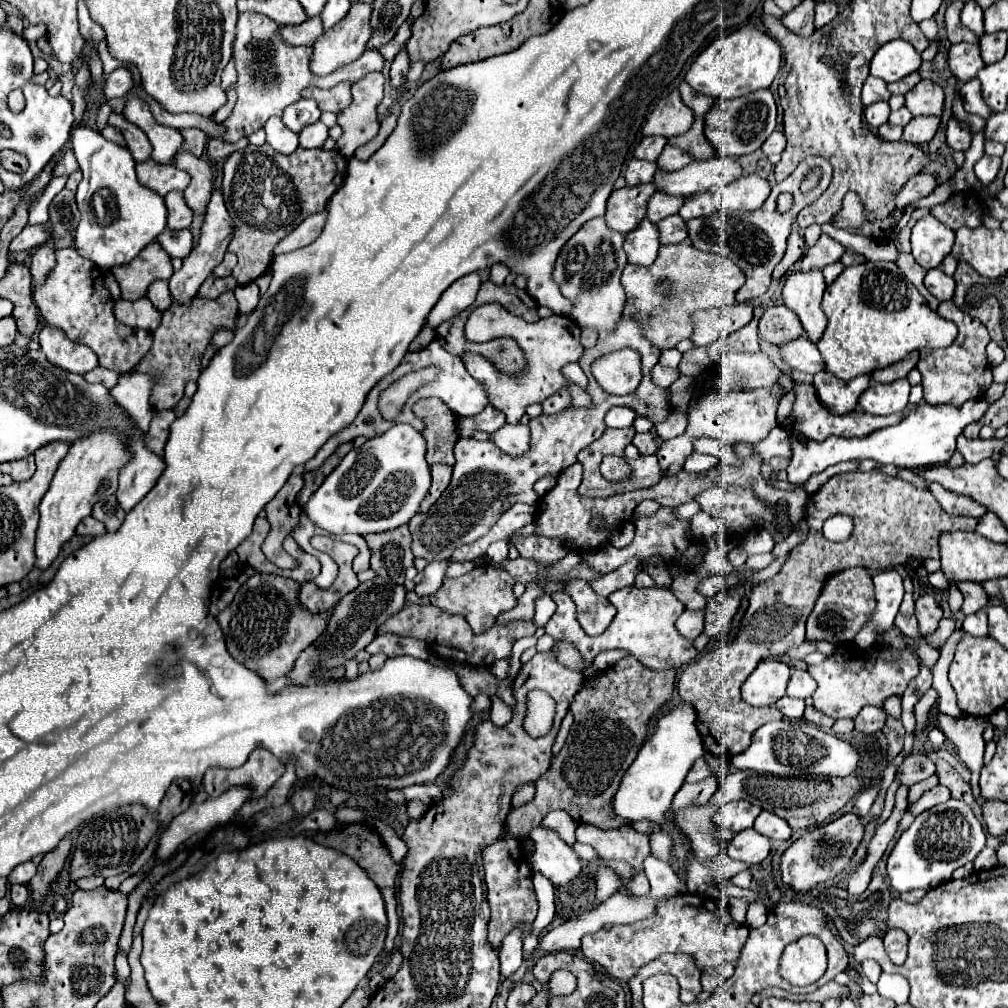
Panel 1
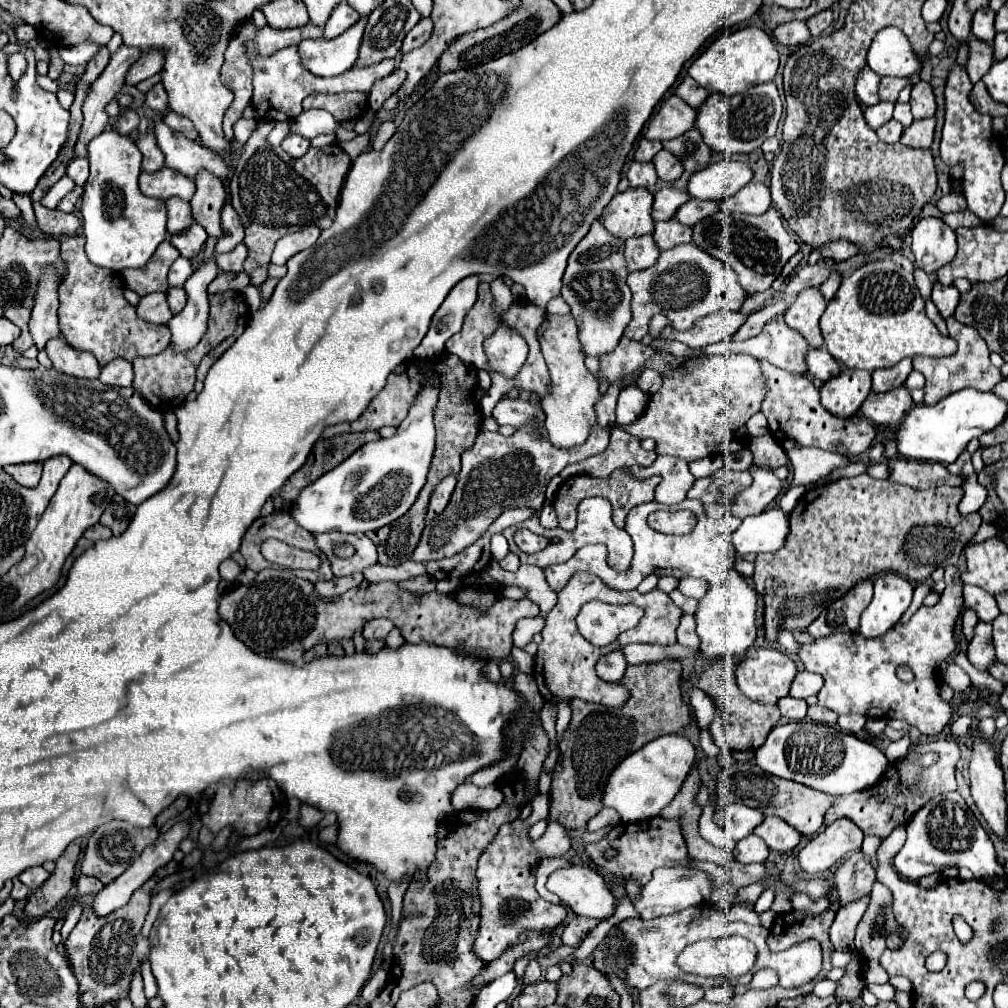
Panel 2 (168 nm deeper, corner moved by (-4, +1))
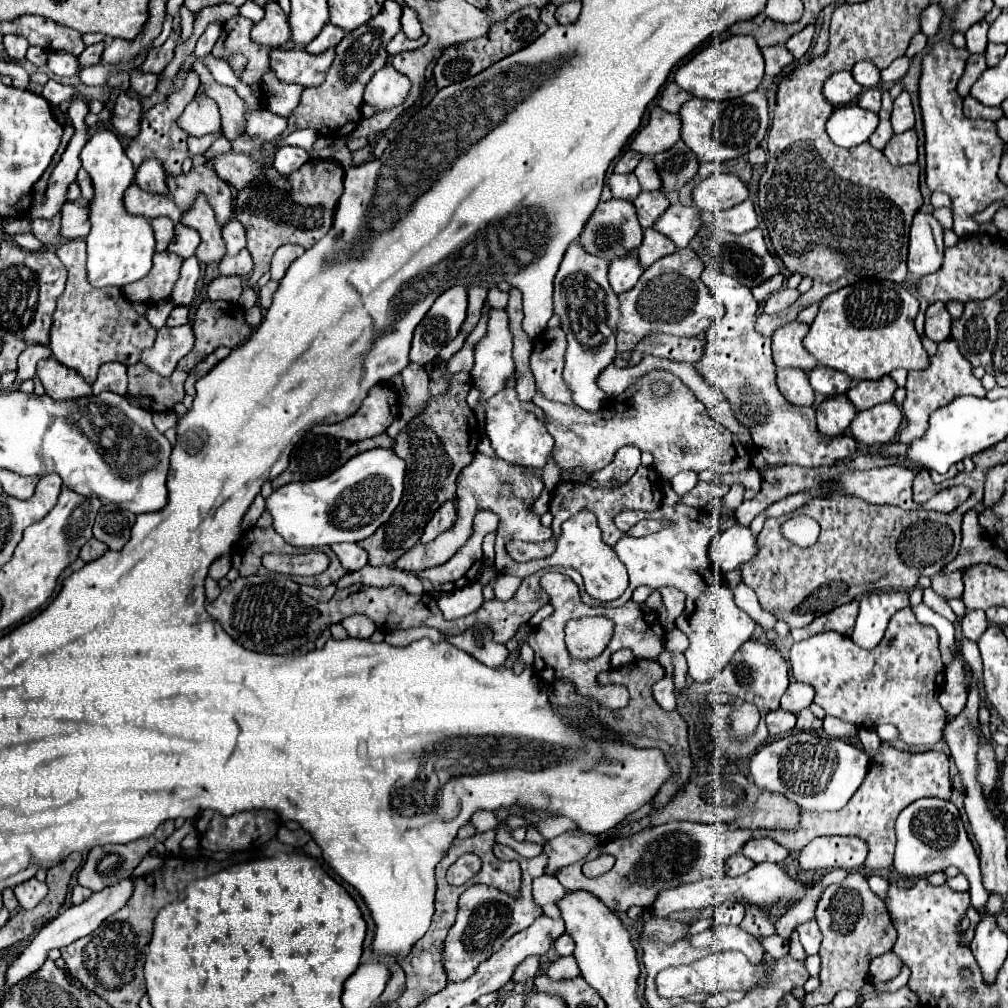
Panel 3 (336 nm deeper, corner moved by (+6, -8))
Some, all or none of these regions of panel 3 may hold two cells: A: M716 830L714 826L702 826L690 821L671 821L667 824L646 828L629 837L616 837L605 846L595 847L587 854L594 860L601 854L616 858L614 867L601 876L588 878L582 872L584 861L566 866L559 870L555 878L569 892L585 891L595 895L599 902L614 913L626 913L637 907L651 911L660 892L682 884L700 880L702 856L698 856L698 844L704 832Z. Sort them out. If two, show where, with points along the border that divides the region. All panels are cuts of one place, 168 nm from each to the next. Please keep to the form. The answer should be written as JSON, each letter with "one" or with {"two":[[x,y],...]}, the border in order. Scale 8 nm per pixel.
{"A":"one"}

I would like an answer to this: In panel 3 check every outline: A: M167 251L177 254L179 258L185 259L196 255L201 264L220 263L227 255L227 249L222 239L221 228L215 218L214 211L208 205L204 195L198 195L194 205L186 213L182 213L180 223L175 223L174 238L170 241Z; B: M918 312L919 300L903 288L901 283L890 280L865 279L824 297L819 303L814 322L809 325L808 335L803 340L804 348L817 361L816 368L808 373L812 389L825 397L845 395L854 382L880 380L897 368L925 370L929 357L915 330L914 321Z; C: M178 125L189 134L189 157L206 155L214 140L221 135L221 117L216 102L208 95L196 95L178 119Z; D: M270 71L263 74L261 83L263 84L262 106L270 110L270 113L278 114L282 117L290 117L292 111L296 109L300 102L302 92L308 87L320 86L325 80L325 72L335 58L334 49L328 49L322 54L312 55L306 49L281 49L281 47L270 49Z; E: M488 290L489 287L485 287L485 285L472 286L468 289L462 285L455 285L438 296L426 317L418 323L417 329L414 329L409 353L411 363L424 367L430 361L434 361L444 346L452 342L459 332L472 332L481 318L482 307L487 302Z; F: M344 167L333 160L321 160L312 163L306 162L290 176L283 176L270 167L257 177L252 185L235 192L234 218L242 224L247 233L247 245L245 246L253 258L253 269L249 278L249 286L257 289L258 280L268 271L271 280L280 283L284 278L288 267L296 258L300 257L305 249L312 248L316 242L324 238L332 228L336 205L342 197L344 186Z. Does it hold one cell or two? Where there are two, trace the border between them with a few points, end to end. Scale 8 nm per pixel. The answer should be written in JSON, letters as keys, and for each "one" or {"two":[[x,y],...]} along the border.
{"A":{"two":[[180,223],[190,225],[200,236],[195,254]]},"B":{"two":[[817,365],[838,369],[845,373],[853,382]]},"C":{"two":[[220,131],[201,136],[189,136]]},"D":{"two":[[270,71],[281,81],[285,83],[298,83],[304,89]]},"E":{"two":[[467,289],[466,317],[461,325],[461,330]]},"F":{"two":[[304,249],[298,243],[285,243],[272,255],[269,270]]}}

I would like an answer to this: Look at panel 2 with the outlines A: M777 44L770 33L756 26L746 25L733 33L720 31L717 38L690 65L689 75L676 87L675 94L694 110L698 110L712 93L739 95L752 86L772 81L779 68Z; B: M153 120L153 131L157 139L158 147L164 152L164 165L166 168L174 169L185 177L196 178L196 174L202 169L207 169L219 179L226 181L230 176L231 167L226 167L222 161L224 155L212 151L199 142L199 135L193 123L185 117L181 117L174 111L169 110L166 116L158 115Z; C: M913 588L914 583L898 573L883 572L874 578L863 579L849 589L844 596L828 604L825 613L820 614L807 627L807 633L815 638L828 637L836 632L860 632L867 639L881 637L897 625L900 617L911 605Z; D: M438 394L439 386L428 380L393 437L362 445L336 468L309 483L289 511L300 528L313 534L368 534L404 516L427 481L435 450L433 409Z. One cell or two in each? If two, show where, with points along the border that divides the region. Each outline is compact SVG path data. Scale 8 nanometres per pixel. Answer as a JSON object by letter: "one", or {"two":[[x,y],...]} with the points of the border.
{"A":{"two":[[688,76],[691,76],[711,93]]},"B":{"two":[[163,116],[162,119],[174,130],[178,130],[190,139],[198,140]]},"C":{"two":[[874,578],[872,580],[871,600],[860,615],[859,631]]},"D":"one"}

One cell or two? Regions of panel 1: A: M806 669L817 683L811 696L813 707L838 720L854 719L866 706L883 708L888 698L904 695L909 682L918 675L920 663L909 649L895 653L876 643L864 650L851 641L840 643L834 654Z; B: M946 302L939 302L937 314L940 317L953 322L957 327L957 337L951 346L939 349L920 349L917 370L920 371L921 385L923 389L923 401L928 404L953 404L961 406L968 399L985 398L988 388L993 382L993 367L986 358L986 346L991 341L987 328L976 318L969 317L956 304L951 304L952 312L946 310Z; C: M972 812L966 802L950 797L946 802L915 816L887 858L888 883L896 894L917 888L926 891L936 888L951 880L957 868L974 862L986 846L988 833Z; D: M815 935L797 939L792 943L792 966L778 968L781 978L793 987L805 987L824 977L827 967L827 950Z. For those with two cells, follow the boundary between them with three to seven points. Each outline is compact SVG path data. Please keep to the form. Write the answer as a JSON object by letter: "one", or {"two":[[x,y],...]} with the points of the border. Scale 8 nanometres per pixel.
{"A":"one","B":"one","C":"one","D":"one"}

